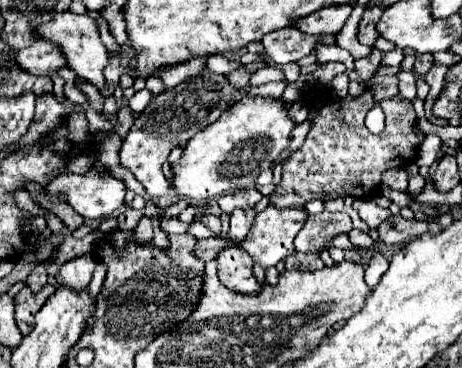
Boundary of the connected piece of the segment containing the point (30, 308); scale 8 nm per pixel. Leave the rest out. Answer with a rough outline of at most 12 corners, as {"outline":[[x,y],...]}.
{"outline":[[44,286],[38,294],[22,288],[16,296],[16,324],[32,332],[38,308],[56,288]]}

